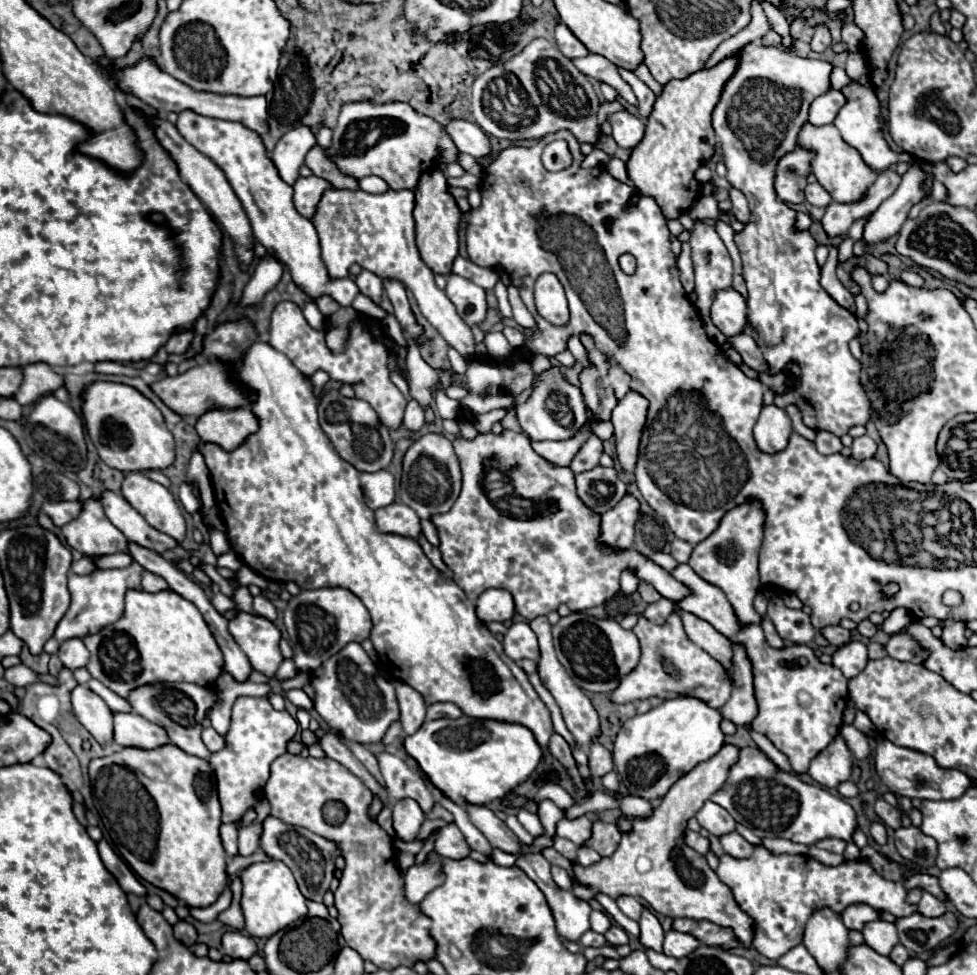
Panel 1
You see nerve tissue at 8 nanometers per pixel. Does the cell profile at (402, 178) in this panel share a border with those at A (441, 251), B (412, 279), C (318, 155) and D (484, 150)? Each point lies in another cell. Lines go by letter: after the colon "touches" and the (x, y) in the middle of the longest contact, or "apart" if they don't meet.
A: touches (420, 175)
B: touches (400, 190)
C: touches (338, 167)
D: touches (452, 140)

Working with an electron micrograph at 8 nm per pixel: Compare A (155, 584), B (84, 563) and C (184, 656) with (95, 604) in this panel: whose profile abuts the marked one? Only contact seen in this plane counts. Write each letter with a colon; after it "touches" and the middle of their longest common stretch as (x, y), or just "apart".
A: touches (141, 580)
B: touches (82, 574)
C: touches (121, 614)

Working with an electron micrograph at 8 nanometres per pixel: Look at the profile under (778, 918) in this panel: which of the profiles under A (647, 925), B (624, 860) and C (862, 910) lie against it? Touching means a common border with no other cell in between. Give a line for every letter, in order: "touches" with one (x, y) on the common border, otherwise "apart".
A: apart
B: touches (738, 905)
C: touches (860, 903)

